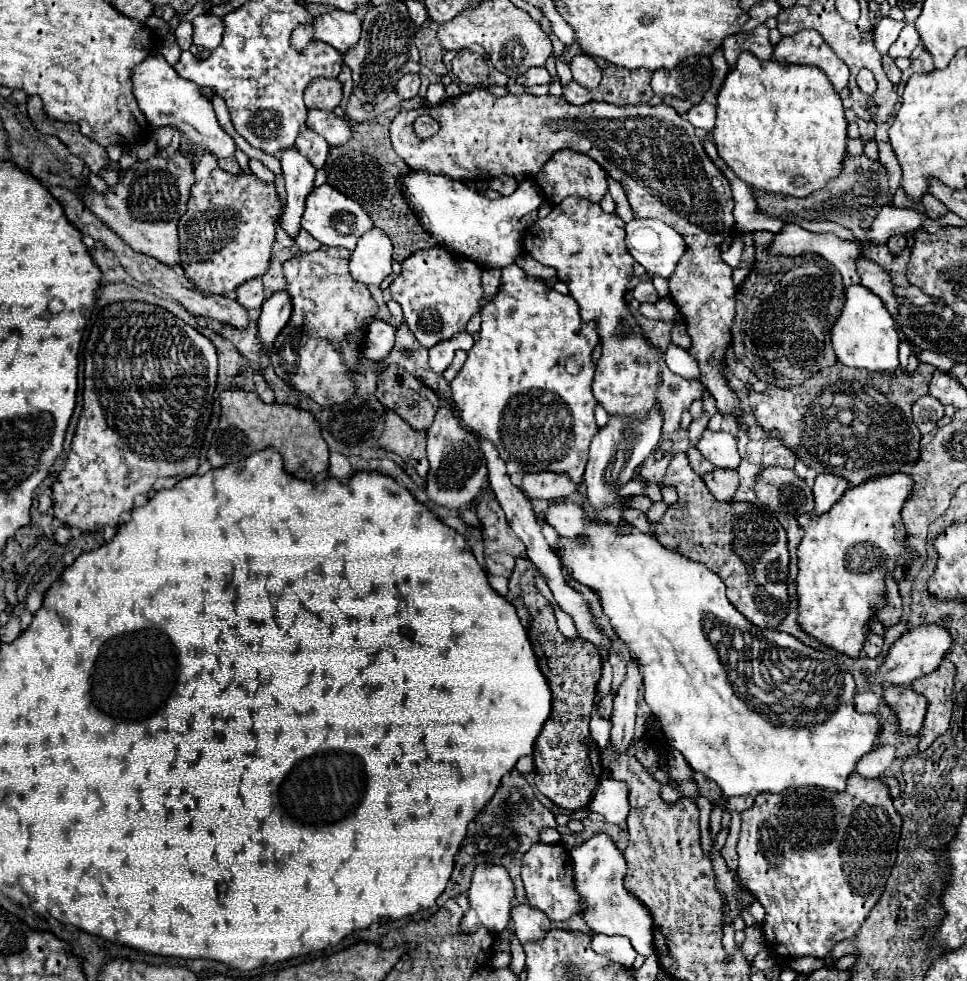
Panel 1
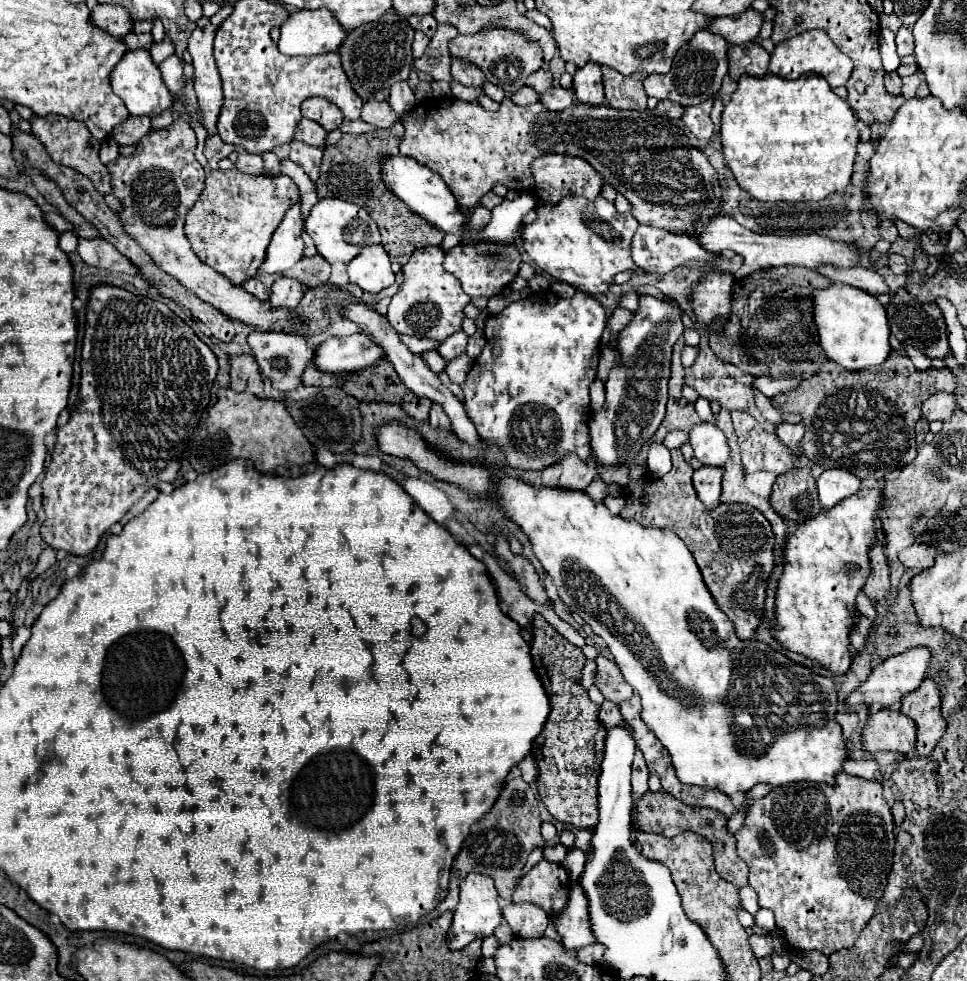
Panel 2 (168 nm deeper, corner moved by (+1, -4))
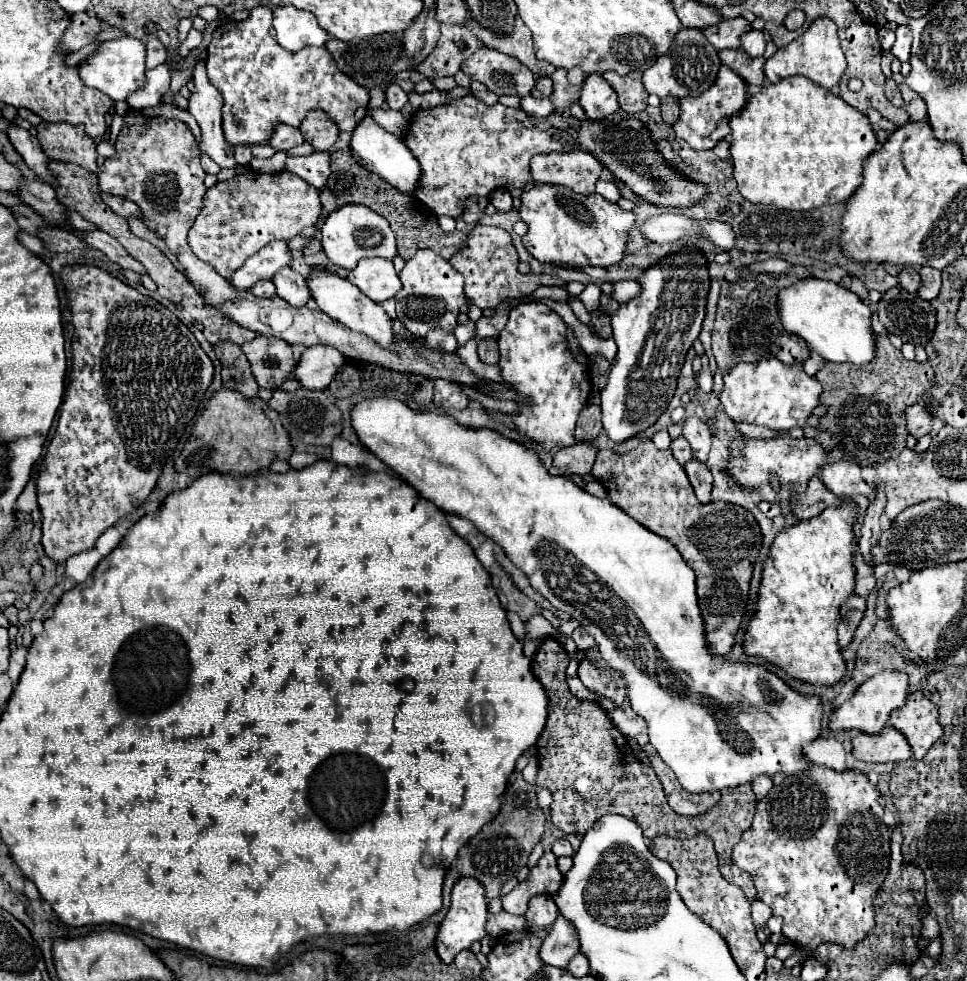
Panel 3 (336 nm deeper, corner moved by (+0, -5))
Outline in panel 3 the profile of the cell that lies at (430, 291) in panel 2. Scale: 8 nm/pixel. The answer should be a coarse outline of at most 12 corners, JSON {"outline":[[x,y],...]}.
{"outline":[[431,249],[399,273],[397,319],[419,337],[453,331],[463,277]]}

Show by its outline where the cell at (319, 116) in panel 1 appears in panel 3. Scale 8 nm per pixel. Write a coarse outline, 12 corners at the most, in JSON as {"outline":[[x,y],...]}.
{"outline":[[285,123],[273,129],[269,145],[287,151],[303,143],[301,131]]}

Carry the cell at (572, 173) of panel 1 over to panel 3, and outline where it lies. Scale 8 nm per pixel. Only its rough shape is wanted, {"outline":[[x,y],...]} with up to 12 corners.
{"outline":[[583,149],[531,159],[539,183],[595,193],[603,165]]}

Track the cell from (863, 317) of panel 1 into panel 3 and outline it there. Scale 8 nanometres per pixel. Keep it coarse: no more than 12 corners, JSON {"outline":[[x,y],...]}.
{"outline":[[815,277],[777,293],[787,333],[835,363],[873,359],[869,307]]}

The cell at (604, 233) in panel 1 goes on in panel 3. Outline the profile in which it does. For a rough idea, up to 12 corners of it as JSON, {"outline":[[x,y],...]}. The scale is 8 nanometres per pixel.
{"outline":[[561,185],[521,195],[541,263],[609,267],[633,211]]}

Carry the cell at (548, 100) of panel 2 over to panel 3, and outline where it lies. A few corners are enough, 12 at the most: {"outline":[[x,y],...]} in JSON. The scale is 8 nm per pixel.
{"outline":[[521,97],[521,111],[531,117],[547,117],[551,99]]}

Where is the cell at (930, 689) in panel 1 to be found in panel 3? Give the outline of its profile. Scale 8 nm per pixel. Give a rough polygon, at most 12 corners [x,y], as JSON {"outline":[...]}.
{"outline":[[919,691],[889,715],[915,759],[943,735],[935,705]]}

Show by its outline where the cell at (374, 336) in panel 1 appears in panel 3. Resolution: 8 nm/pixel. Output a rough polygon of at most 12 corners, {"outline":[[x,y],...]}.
{"outline":[[323,345],[307,347],[293,369],[303,389],[321,391],[347,359]]}

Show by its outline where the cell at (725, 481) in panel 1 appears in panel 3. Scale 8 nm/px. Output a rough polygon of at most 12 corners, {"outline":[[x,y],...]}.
{"outline":[[699,461],[685,463],[685,473],[701,503],[711,501],[711,471]]}

